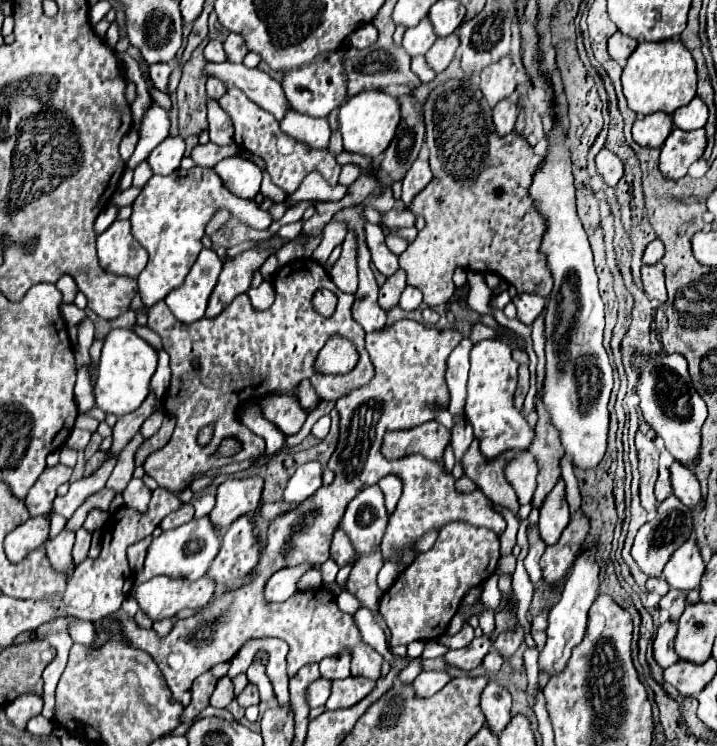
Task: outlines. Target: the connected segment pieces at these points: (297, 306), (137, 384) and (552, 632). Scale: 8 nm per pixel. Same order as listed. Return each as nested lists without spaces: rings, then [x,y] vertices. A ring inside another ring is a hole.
[[[299,258],[285,264],[273,274],[273,280],[277,298],[265,312],[253,310],[247,294],[237,296],[217,318],[201,318],[193,324],[179,322],[163,300],[149,310],[147,326],[161,336],[163,348],[171,356],[173,378],[165,394],[165,410],[177,418],[175,432],[167,446],[151,454],[143,466],[147,476],[157,480],[161,488],[181,492],[183,488],[187,488],[187,480],[193,474],[201,474],[229,462],[255,458],[265,452],[265,440],[237,420],[241,404],[277,390],[293,396],[293,388],[305,378],[311,380],[313,388],[317,388],[323,400],[339,400],[339,396],[345,396],[353,388],[359,388],[373,378],[373,364],[365,350],[365,332],[361,326],[357,326],[349,312],[353,294],[341,292],[329,278],[327,270],[313,258]],[[321,288],[335,292],[339,298],[337,310],[331,318],[317,314],[311,302],[313,294]],[[337,332],[357,346],[359,362],[349,374],[319,374],[315,370],[317,354],[331,338],[331,334]],[[195,358],[199,358],[199,370],[193,370],[191,362]],[[207,424],[215,424],[213,440],[207,446],[199,446],[197,434]],[[225,438],[239,440],[241,450],[229,458],[215,458],[215,452]]]
[[[115,328],[105,336],[101,350],[101,362],[95,382],[95,402],[101,410],[115,416],[125,416],[137,410],[151,392],[149,380],[157,368],[157,350],[151,348],[141,336],[127,328]]]
[[[595,546],[587,548],[573,564],[571,576],[565,582],[565,590],[561,600],[553,606],[551,614],[549,614],[549,626],[547,626],[547,644],[543,648],[543,652],[539,654],[539,668],[549,672],[551,676],[555,676],[557,672],[561,672],[561,668],[565,668],[573,646],[577,646],[585,634],[585,626],[587,626],[587,612],[593,604],[593,600],[597,598],[597,590],[599,590],[599,564],[595,560]]]

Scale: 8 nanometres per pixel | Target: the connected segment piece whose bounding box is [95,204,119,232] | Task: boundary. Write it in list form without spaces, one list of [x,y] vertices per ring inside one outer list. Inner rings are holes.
[[[109,204],[109,206],[101,212],[101,216],[97,218],[97,222],[95,222],[97,232],[105,232],[105,230],[113,224],[113,220],[117,218],[117,212],[119,212],[119,208],[117,208],[115,204]]]

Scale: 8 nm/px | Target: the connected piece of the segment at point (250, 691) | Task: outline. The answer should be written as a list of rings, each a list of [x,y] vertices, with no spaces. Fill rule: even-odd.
[[[249,684],[249,686],[241,692],[241,696],[237,698],[237,702],[239,702],[241,708],[249,708],[249,706],[253,706],[253,704],[259,704],[259,690],[257,690],[257,686]]]

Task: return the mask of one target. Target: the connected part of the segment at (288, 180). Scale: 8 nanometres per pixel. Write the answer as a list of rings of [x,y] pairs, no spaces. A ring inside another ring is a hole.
[[[227,86],[225,94],[219,98],[219,104],[225,108],[225,112],[233,120],[235,142],[241,144],[243,148],[255,152],[257,156],[261,156],[267,162],[267,172],[269,172],[271,182],[275,186],[279,186],[287,194],[293,194],[299,188],[301,180],[309,172],[313,172],[313,170],[319,170],[329,184],[337,184],[341,166],[337,164],[337,160],[333,160],[333,156],[329,154],[329,150],[317,150],[317,148],[307,146],[305,142],[297,142],[297,140],[289,138],[279,128],[279,122],[273,120],[273,116],[269,116],[269,112],[265,112],[263,108],[257,108],[257,104],[253,100],[249,100],[239,88]]]

